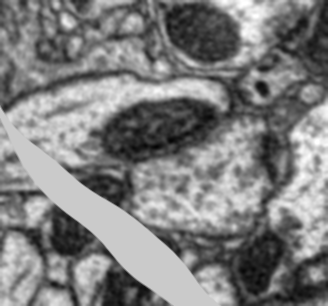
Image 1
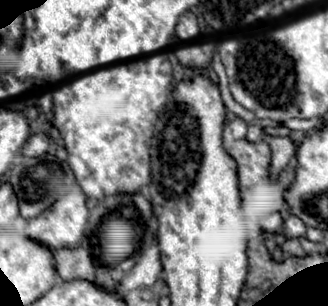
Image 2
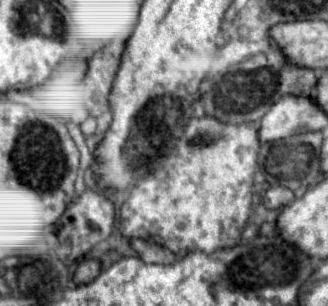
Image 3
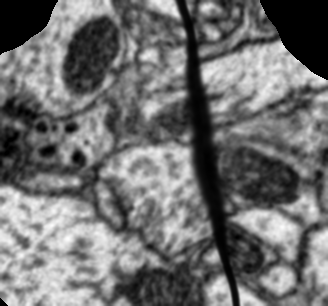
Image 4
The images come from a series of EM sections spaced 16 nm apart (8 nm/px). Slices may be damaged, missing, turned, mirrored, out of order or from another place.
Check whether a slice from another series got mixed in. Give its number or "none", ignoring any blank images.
none

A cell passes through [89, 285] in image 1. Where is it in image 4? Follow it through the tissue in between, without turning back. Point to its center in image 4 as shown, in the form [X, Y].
[269, 227]

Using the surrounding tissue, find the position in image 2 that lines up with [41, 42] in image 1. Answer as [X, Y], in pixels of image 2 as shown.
[282, 256]

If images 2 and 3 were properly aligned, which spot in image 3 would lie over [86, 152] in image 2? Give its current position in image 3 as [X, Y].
[235, 170]

